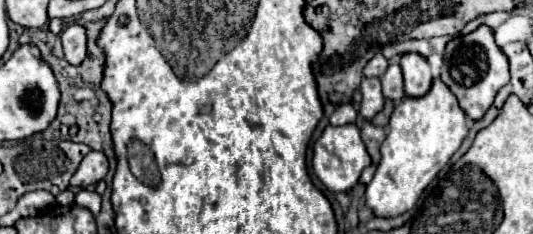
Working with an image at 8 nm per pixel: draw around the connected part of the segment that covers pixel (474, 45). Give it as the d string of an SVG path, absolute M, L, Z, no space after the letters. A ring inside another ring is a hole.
M478 26L468 36L456 36L446 46L444 54L444 72L440 72L442 82L452 90L452 94L458 98L460 108L464 114L472 120L482 120L486 110L492 106L496 92L508 84L510 72L508 72L508 58L504 52L496 46L494 34L488 26Z

